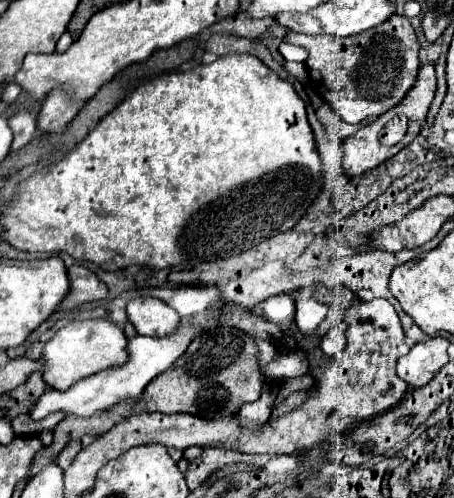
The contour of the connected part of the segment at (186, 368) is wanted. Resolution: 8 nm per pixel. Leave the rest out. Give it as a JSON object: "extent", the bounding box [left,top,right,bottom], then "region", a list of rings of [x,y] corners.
{"extent":[30,326,262,474],"region":[[[216,326],[214,330],[202,332],[198,334],[190,348],[186,350],[186,356],[182,356],[182,360],[178,360],[174,364],[174,368],[168,368],[166,372],[162,372],[162,376],[154,378],[146,388],[142,398],[138,400],[126,400],[126,402],[118,402],[114,408],[104,410],[92,418],[84,420],[72,420],[78,416],[66,416],[54,430],[54,442],[46,448],[42,448],[36,458],[34,464],[30,468],[30,474],[38,474],[44,466],[50,466],[56,458],[58,452],[72,440],[80,440],[84,426],[86,426],[86,434],[106,434],[106,430],[110,430],[114,424],[118,424],[120,420],[140,414],[140,412],[162,412],[162,414],[174,414],[174,412],[186,412],[204,420],[222,420],[226,416],[232,416],[234,412],[240,410],[242,404],[246,402],[254,402],[260,398],[262,394],[262,374],[258,372],[258,364],[256,364],[256,344],[254,340],[238,330],[238,328],[228,328],[228,326]]]}

